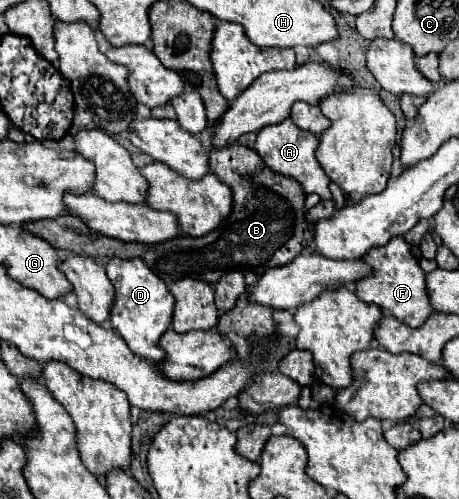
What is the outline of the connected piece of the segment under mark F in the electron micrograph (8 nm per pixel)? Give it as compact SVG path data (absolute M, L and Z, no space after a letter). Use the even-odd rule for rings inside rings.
M397 236L391 238L387 246L373 248L363 256L363 262L367 262L373 268L373 276L367 276L355 284L355 294L365 300L367 304L381 306L387 314L395 316L397 320L405 322L411 328L421 326L435 310L429 304L427 286L425 286L425 272L421 270L417 258L411 254L409 244Z

